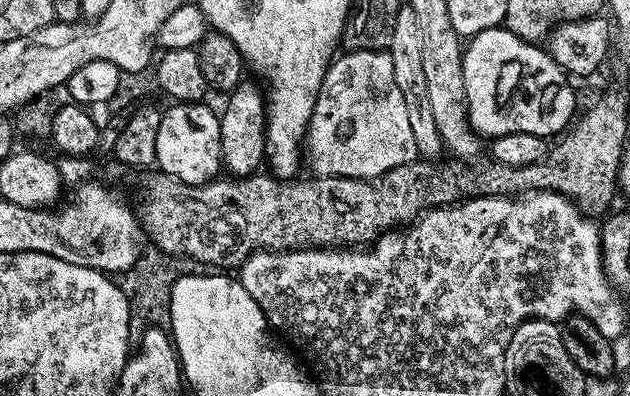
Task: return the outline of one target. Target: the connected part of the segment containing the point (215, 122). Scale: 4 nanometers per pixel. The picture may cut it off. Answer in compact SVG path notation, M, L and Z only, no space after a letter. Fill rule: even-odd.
M177 102L161 113L156 145L156 166L188 186L211 182L221 173L220 116L204 102Z

